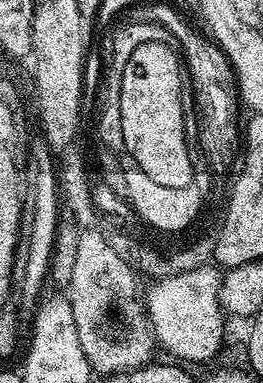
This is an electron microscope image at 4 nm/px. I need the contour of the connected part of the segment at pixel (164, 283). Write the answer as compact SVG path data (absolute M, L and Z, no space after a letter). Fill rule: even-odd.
M214 265L200 266L179 275L159 278L150 284L150 292L145 292L144 302L157 346L175 355L170 357L187 364L208 362L221 349L228 322L218 300L222 284L219 268Z

